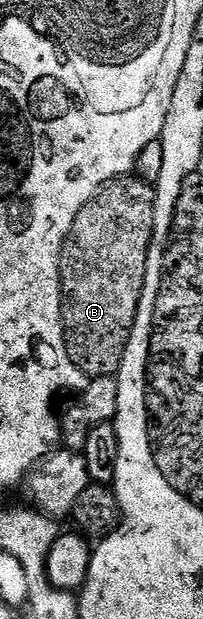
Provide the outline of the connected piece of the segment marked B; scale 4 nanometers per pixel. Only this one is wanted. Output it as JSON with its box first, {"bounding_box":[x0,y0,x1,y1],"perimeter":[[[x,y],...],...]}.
{"bounding_box":[60,176,156,379],"perimeter":[[[125,176],[116,178],[113,182],[108,182],[101,188],[94,197],[84,205],[82,212],[74,220],[74,224],[68,233],[68,239],[64,242],[64,247],[60,253],[60,307],[64,313],[64,339],[70,360],[83,374],[87,374],[89,379],[111,378],[119,375],[120,365],[126,352],[126,344],[132,335],[132,329],[138,316],[138,304],[142,300],[142,292],[146,284],[146,264],[148,263],[148,253],[150,244],[154,236],[154,220],[156,219],[156,192],[155,189],[140,177]]]}

